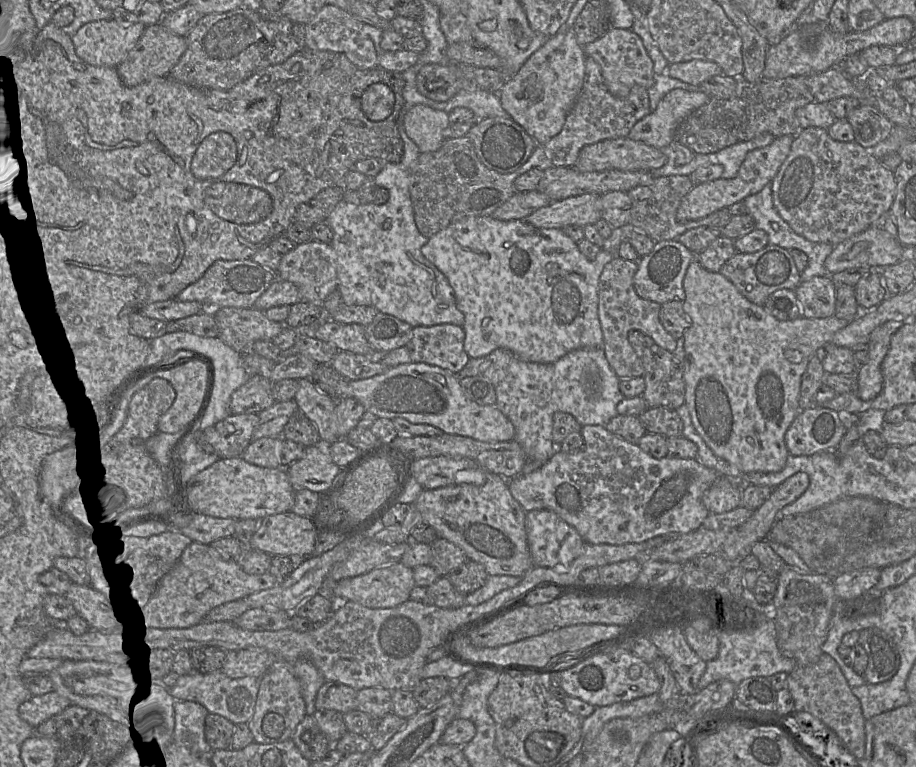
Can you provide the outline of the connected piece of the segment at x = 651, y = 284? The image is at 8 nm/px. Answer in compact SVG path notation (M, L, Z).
M678 239L656 242L651 253L638 260L638 269L633 277L637 295L660 305L672 300L683 303L685 300L683 280L688 266L695 257L697 256Z

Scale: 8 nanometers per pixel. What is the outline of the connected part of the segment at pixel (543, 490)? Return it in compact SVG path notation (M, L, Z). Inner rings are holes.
M584 425L581 428L581 433L584 439L584 445L580 451L576 453L565 453L560 448L555 454L540 468L528 473L519 474L508 480L508 487L512 496L519 502L522 508L526 511L535 509L548 509L555 512L562 520L574 527L586 544L612 544L622 545L626 543L641 543L658 536L676 536L687 534L701 527L705 518L710 512L706 509L702 502L702 497L705 491L720 477L713 469L710 469L701 464L696 458L680 459L664 457L656 459L645 453L638 444L632 444L623 438L611 433L605 426L601 425ZM653 468L658 468L658 473L653 473Z

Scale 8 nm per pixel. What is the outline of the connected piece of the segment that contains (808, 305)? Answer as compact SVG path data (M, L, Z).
M830 276L812 277L794 290L806 318L829 318L834 316L837 287Z

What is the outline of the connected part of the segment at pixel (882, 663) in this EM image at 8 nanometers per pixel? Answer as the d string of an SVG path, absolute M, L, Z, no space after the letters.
M878 628L860 632L859 643L868 655L864 672L866 683L878 684L890 680L900 666L900 655L892 638Z

